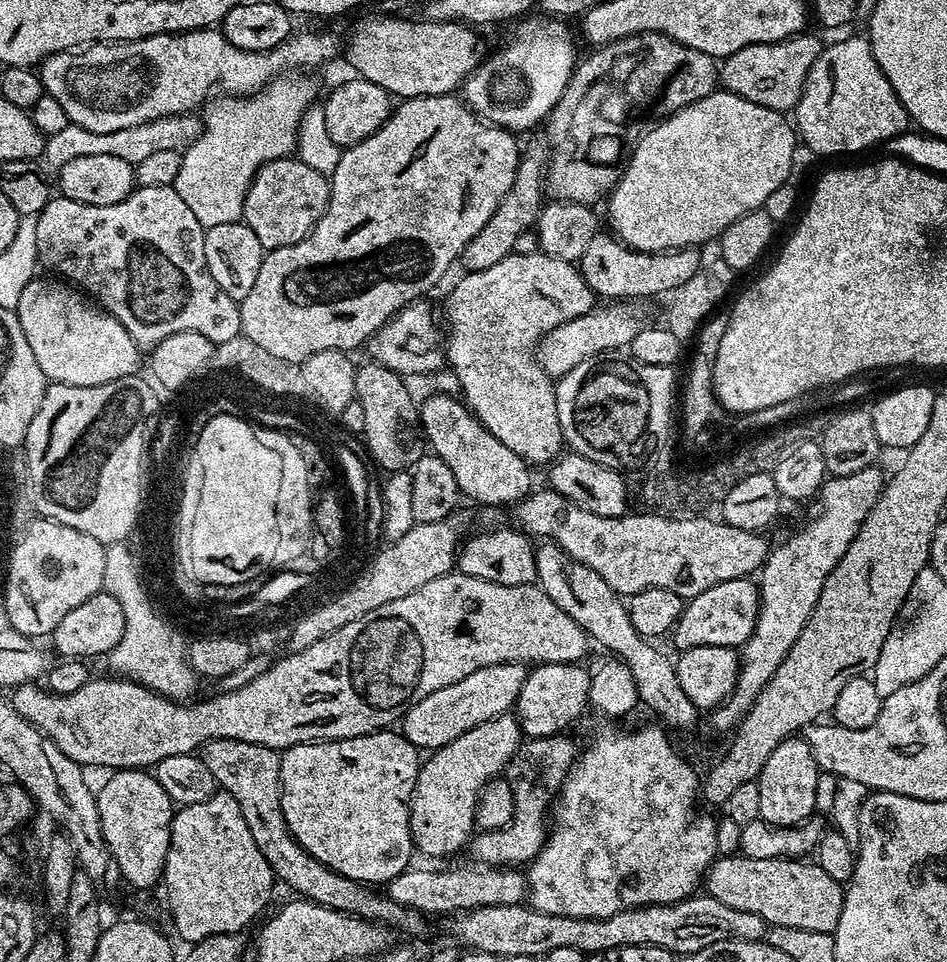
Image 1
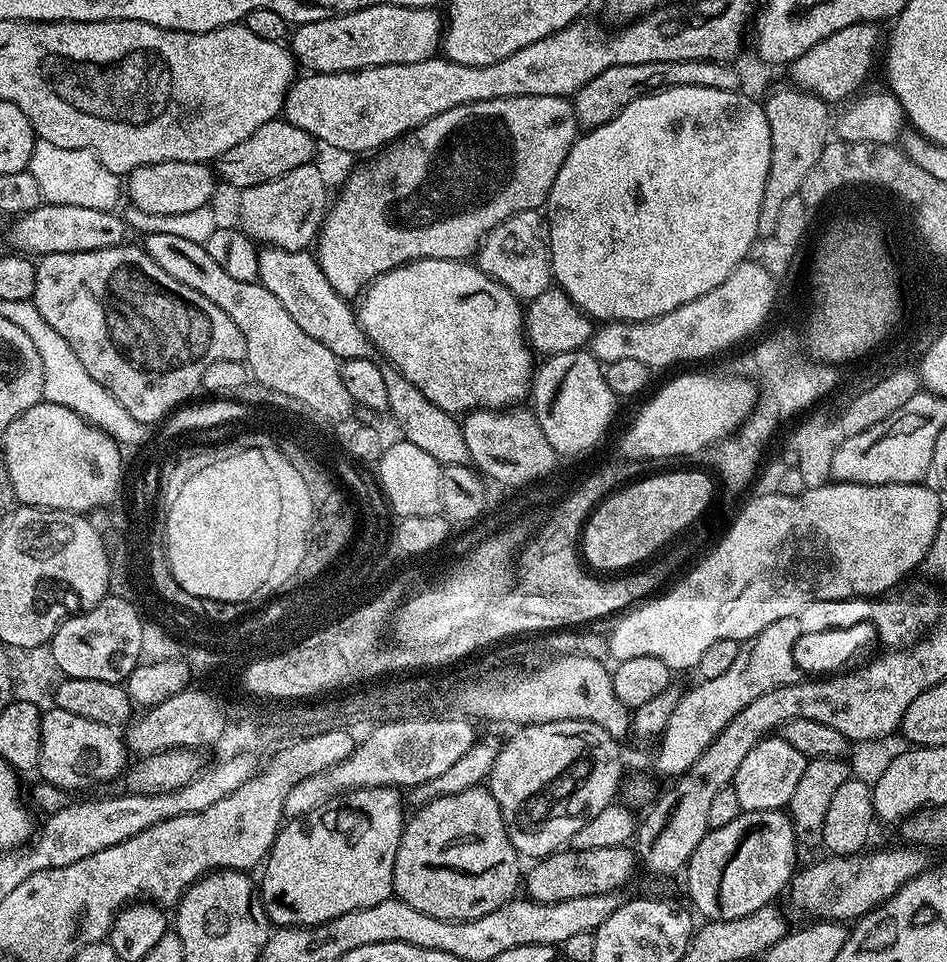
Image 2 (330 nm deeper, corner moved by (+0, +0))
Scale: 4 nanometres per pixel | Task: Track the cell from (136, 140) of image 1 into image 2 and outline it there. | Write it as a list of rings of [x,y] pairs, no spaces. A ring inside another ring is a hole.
[[[37,139],[28,170],[37,179],[45,203],[115,211],[120,196],[122,198],[119,175],[112,172],[92,151],[58,147],[52,142]]]

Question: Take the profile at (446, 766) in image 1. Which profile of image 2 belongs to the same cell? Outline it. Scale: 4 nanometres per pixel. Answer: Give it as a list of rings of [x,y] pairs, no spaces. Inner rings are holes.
[[[477,786],[465,792],[460,792],[456,796],[441,798],[429,803],[421,812],[424,812],[421,816],[416,816],[413,820],[411,817],[411,819],[405,823],[404,833],[400,839],[400,849],[394,858],[392,891],[395,899],[405,900],[407,904],[414,906],[414,910],[422,910],[422,914],[430,914],[430,918],[442,918],[443,920],[473,920],[474,918],[482,918],[486,914],[494,914],[494,910],[498,910],[503,904],[508,903],[509,900],[517,895],[516,887],[518,887],[519,884],[521,887],[522,884],[522,868],[520,872],[520,863],[522,863],[522,860],[516,848],[510,842],[508,828],[505,826],[504,819],[502,818],[502,810],[487,787]]]

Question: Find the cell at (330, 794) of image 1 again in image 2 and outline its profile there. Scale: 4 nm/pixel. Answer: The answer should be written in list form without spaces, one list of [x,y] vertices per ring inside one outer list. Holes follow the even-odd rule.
[[[355,788],[353,792],[345,792],[335,802],[321,808],[318,814],[309,815],[307,818],[292,818],[280,828],[273,842],[272,848],[263,865],[264,877],[258,880],[258,891],[264,902],[264,909],[269,921],[276,928],[317,928],[328,920],[338,918],[342,914],[350,914],[354,910],[362,910],[370,906],[378,906],[378,902],[389,899],[393,895],[392,875],[394,874],[394,858],[400,849],[400,839],[404,833],[406,815],[404,804],[400,801],[401,793],[394,788]]]

